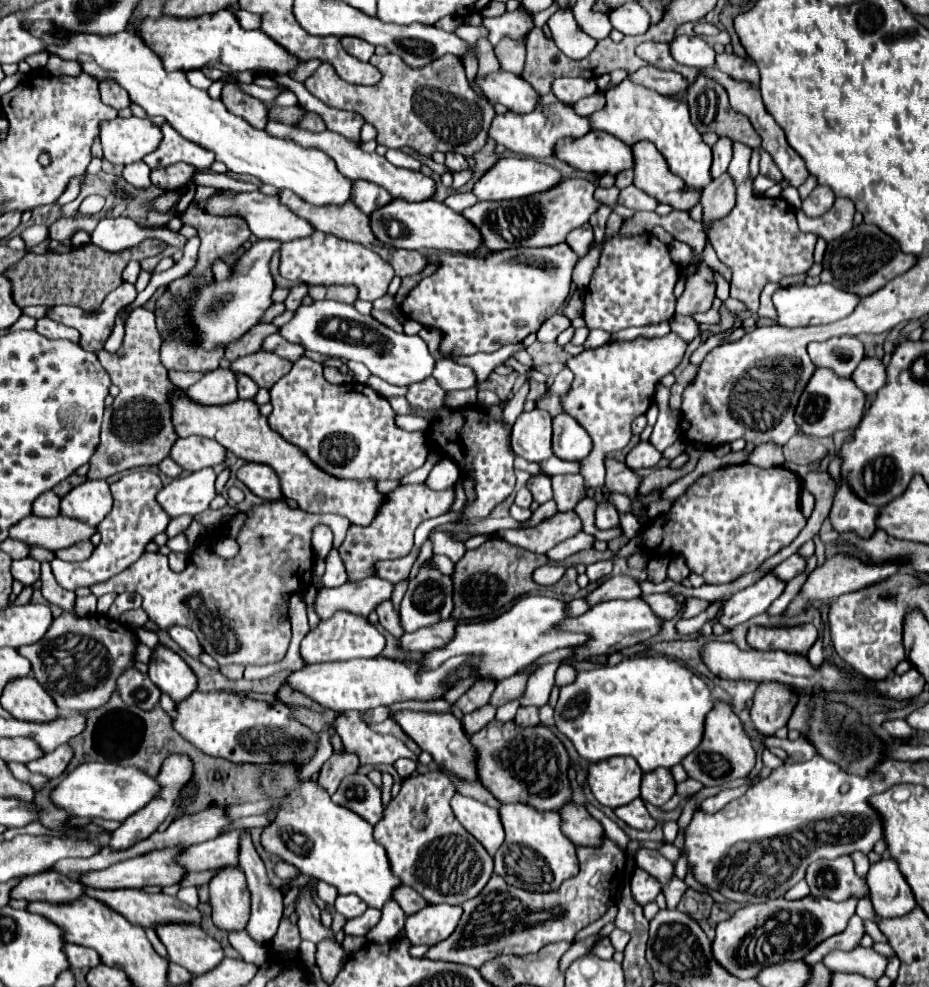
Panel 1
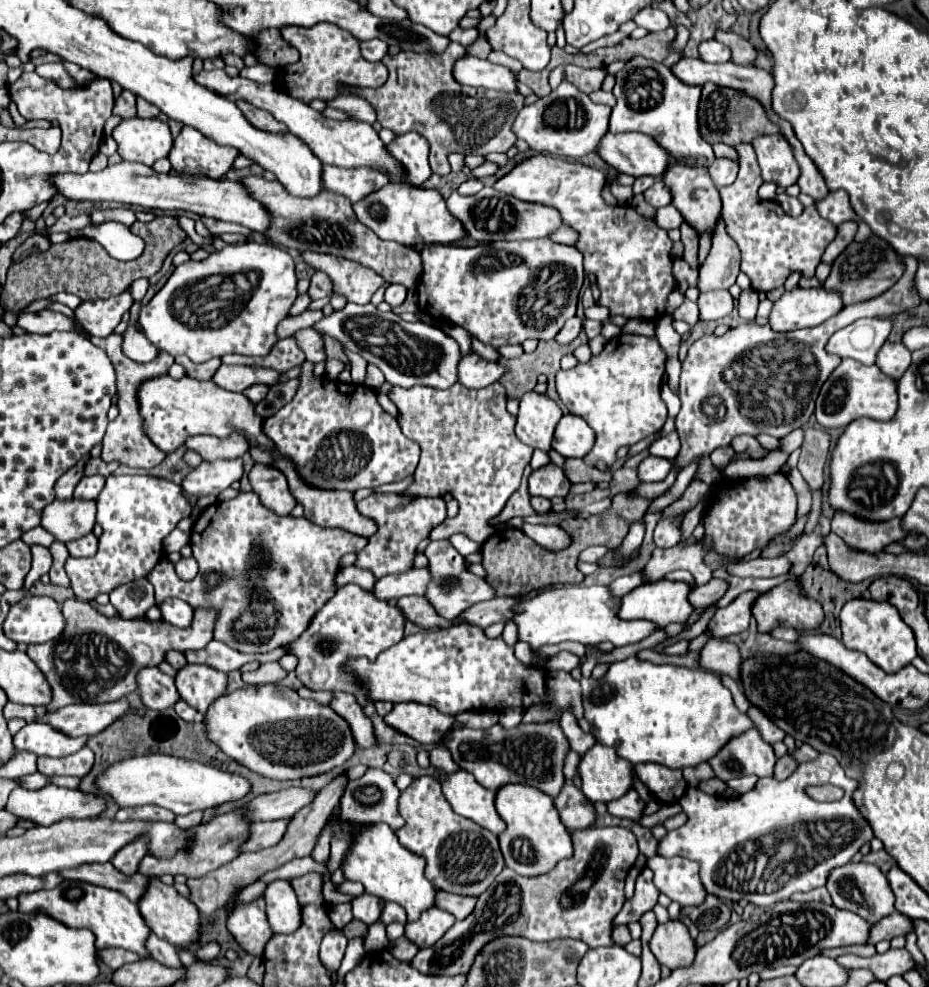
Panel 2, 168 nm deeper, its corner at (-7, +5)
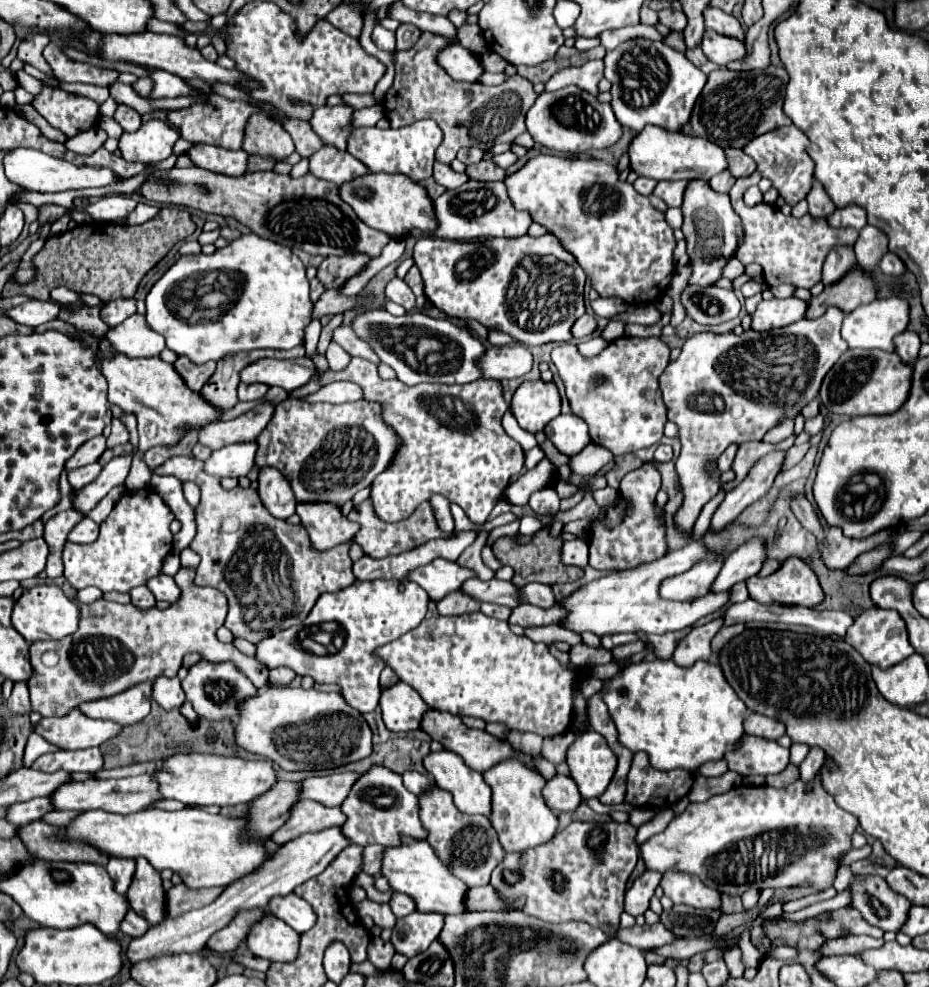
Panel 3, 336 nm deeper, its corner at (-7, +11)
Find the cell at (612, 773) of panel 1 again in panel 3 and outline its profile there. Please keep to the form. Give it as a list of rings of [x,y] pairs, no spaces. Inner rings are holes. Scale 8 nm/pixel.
[[[587,731],[579,735],[573,745],[567,749],[567,765],[573,781],[579,787],[579,793],[587,797],[599,797],[603,789],[607,789],[617,761],[611,753],[603,735],[595,731]]]

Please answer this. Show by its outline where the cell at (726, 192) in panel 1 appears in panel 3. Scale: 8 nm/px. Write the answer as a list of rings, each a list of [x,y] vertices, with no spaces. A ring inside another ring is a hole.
[[[731,259],[731,261],[727,263],[727,269],[725,269],[723,277],[727,277],[727,279],[737,279],[737,277],[741,277],[743,273],[745,273],[743,263],[741,263],[741,261],[737,261],[737,259]]]

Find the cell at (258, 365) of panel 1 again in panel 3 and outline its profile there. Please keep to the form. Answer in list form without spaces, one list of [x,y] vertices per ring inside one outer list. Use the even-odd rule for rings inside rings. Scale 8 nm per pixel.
[[[299,345],[287,353],[283,351],[273,351],[273,349],[259,349],[259,351],[251,351],[251,353],[237,353],[235,357],[225,357],[223,361],[217,363],[215,373],[211,375],[211,379],[203,385],[203,389],[199,391],[203,395],[203,399],[207,403],[211,403],[213,407],[227,411],[231,407],[237,405],[237,385],[239,385],[239,373],[243,367],[255,363],[261,357],[273,357],[273,359],[295,359],[295,357],[303,357],[305,355],[305,347]]]

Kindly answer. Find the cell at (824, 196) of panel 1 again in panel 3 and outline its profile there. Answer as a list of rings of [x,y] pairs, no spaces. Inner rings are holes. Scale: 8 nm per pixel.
[[[847,205],[843,209],[837,209],[827,221],[831,227],[853,227],[861,231],[867,225],[867,213],[859,205]]]

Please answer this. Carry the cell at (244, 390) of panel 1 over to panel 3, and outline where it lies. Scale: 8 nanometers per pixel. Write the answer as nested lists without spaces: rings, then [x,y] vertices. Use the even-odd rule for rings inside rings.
[[[241,383],[239,385],[239,401],[259,401],[259,399],[265,397],[267,391],[269,391],[267,385],[259,385],[259,383],[247,385],[247,383]]]

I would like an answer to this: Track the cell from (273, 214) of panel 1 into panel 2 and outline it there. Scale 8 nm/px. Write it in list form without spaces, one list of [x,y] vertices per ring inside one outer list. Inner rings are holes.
[[[121,161],[119,165],[107,167],[99,173],[67,173],[57,175],[55,185],[59,193],[75,201],[95,201],[95,203],[121,203],[121,205],[141,205],[147,209],[177,209],[191,211],[197,215],[213,217],[219,221],[231,221],[249,227],[251,231],[267,233],[271,229],[271,213],[261,205],[241,181],[229,179],[209,179],[195,175],[157,175],[151,167],[141,163]]]

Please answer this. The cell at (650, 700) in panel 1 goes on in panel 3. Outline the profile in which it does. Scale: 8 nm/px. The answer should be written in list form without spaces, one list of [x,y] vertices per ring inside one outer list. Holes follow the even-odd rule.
[[[671,659],[667,661],[641,661],[619,671],[613,679],[605,681],[607,707],[617,725],[619,741],[633,753],[645,751],[651,765],[659,771],[687,769],[697,771],[707,761],[723,759],[727,751],[737,749],[743,731],[743,719],[747,715],[745,703],[737,697],[733,687],[725,681],[719,665],[707,661],[697,661],[693,667],[683,669]]]

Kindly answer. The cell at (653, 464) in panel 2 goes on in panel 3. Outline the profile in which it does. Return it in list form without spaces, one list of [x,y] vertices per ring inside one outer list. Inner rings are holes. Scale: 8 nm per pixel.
[[[643,463],[639,469],[627,473],[619,485],[619,495],[627,501],[621,523],[609,529],[599,521],[591,521],[589,547],[587,541],[583,539],[565,541],[561,547],[563,565],[587,567],[587,555],[589,555],[589,565],[593,569],[619,571],[663,557],[667,551],[667,541],[665,541],[665,517],[663,517],[665,511],[655,503],[655,495],[659,489],[661,489],[661,473],[653,467],[653,463]]]

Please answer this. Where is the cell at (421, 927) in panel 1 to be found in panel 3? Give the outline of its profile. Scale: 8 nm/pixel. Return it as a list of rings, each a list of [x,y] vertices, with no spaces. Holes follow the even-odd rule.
[[[415,911],[397,921],[391,935],[391,943],[397,953],[411,959],[427,951],[429,945],[441,933],[441,929],[443,929],[443,915]]]

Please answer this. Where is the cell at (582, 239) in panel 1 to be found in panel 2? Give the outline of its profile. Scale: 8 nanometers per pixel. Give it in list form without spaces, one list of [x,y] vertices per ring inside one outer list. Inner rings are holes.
[[[561,227],[559,231],[555,231],[555,235],[551,235],[551,239],[555,243],[565,243],[565,245],[575,245],[579,239],[579,233],[571,227]]]

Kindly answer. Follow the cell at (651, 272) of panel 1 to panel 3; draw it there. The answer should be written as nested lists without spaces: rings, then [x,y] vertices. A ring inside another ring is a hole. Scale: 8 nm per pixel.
[[[537,155],[525,163],[517,173],[509,175],[507,191],[515,209],[525,209],[531,213],[533,223],[543,225],[551,235],[559,239],[563,249],[567,249],[577,263],[583,267],[591,287],[601,297],[619,297],[629,305],[653,303],[661,297],[673,277],[673,249],[675,237],[673,229],[667,225],[665,215],[657,211],[647,197],[635,193],[633,185],[619,181],[617,193],[617,167],[601,159],[569,159],[561,155]]]

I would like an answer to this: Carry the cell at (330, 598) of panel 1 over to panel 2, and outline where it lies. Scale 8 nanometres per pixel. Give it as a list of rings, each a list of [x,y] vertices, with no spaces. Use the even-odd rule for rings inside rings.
[[[427,567],[411,569],[411,571],[405,571],[399,575],[387,575],[387,577],[377,579],[371,593],[381,601],[399,599],[405,595],[423,595],[429,579],[431,577],[427,575]]]

